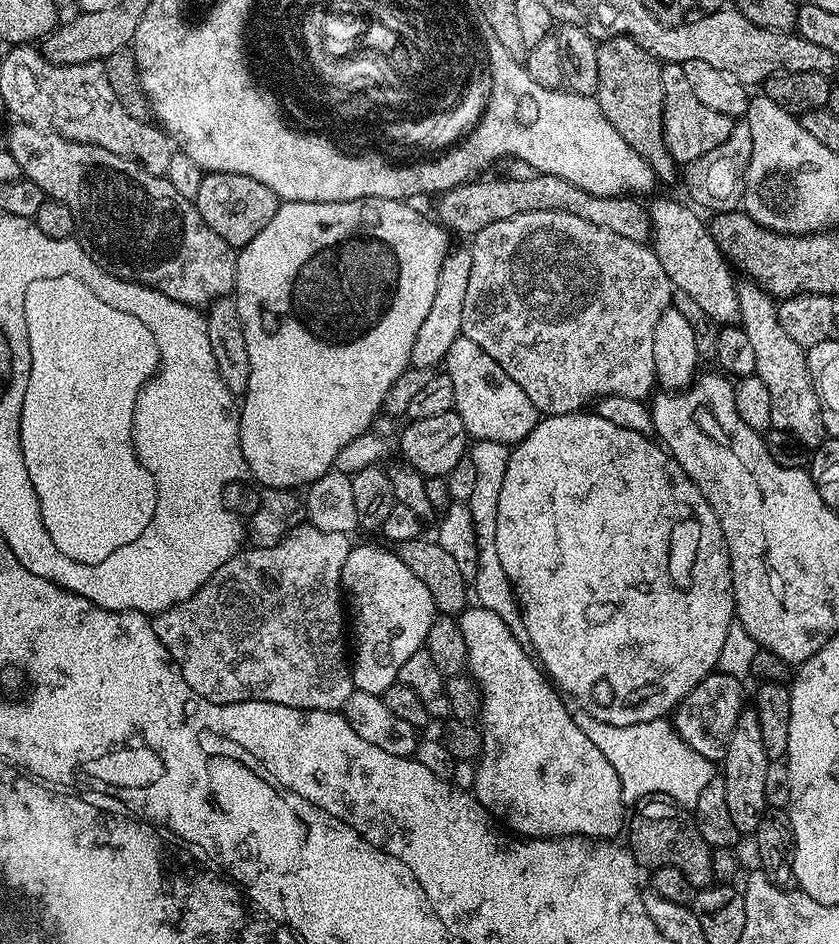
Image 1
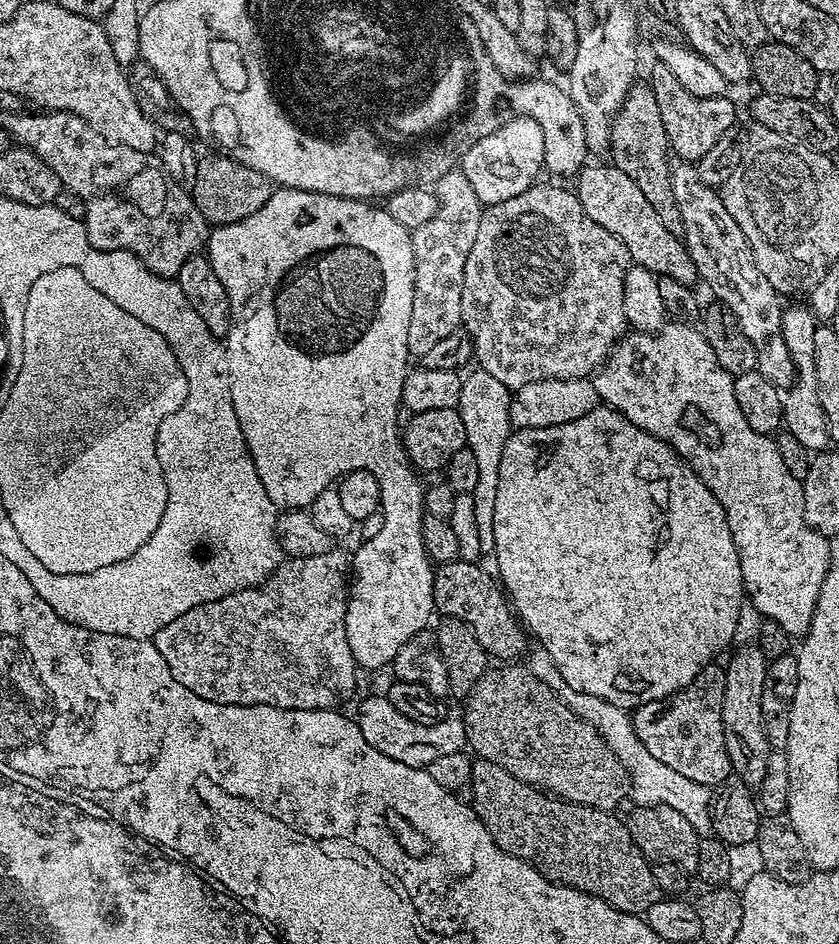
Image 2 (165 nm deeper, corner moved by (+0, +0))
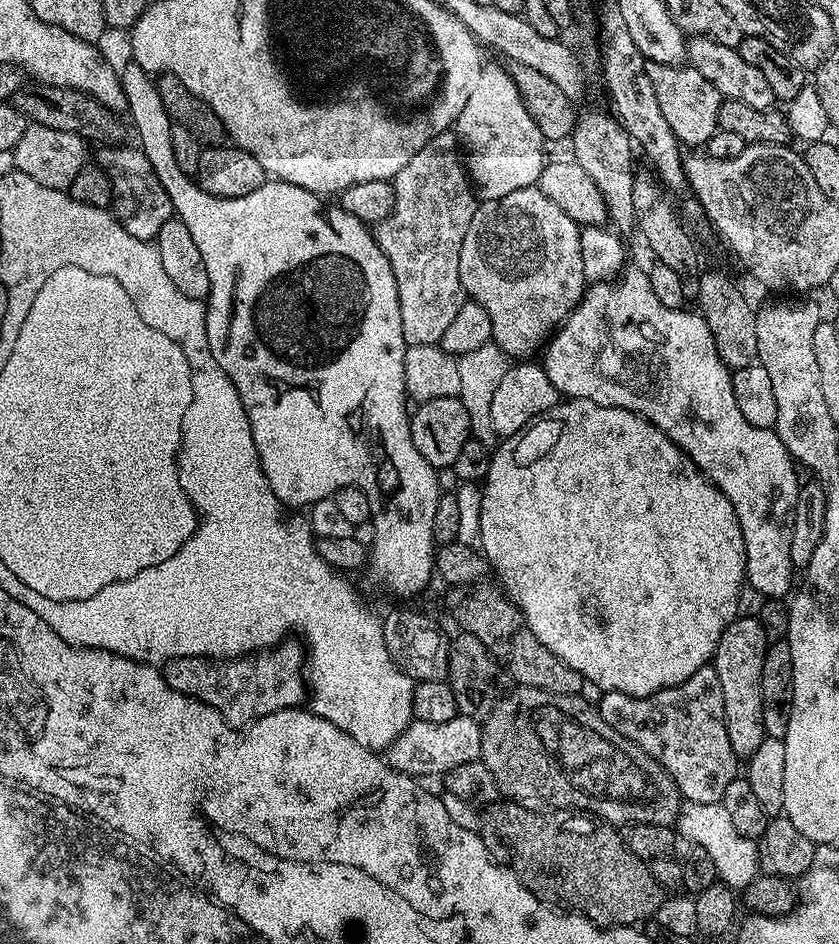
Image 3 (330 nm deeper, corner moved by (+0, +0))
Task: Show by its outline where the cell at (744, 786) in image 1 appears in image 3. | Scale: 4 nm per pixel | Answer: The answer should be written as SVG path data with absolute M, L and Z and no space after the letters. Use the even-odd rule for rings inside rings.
M742 617L726 626L722 638L716 647L714 667L718 674L718 682L722 682L722 702L724 703L724 721L726 734L730 734L730 746L737 758L747 758L762 746L765 738L762 722L762 662L766 658L766 650L770 641L766 630L762 630L759 618Z

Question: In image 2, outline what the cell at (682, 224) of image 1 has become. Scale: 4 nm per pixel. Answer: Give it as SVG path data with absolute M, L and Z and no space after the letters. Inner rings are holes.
M611 163L591 164L581 168L575 177L574 191L582 202L582 210L594 218L598 226L610 230L610 234L614 234L622 246L626 246L629 261L635 267L650 270L657 277L665 276L689 286L695 285L698 280L696 267L683 239L662 226L658 214L654 214L654 209L650 202L646 202L642 190L638 190L634 181L627 174L622 174L622 170L612 167Z

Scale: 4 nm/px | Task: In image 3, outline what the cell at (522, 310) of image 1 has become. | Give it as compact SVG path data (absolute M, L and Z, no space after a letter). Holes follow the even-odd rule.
M538 186L514 190L514 194L506 194L506 198L497 200L485 200L477 203L474 218L470 218L470 226L462 238L462 250L458 254L458 274L462 278L462 286L467 299L478 302L486 314L490 314L490 326L492 327L492 340L509 358L532 358L541 351L542 341L551 337L552 333L568 319L568 316L578 307L580 300L586 291L586 277L584 274L584 262L582 260L582 242L580 241L581 225L574 223L566 214L566 210L554 206L546 194Z

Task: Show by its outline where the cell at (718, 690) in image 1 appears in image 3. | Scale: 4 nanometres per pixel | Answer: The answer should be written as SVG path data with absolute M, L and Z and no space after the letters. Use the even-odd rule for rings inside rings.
M705 666L699 668L686 682L678 686L670 686L658 690L649 696L631 696L621 692L604 692L598 700L598 707L602 718L622 738L630 738L650 758L654 758L674 778L676 788L681 797L690 804L719 804L726 794L726 786L738 779L736 764L738 758L730 746L730 734L726 734L724 721L724 703L722 702L722 682L718 682L715 667Z

